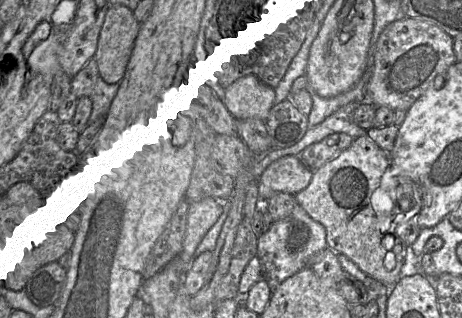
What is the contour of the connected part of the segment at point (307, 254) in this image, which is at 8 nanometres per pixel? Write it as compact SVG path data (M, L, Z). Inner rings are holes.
M297 203L289 216L273 222L269 229L258 237L257 256L262 267L262 276L273 291L299 270L311 268L313 258L327 247L325 227L310 217Z

